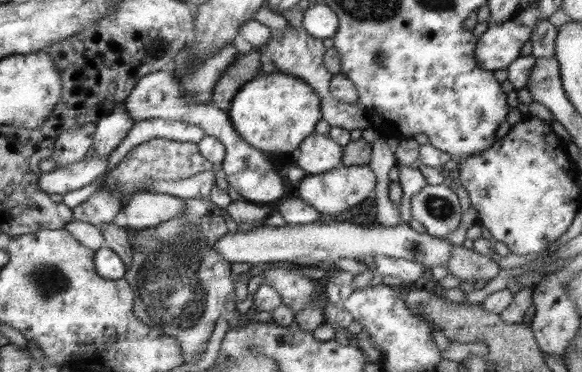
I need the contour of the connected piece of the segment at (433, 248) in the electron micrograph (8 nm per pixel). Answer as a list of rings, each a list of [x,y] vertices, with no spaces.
[[[345,221],[343,223],[315,222],[306,225],[287,224],[284,227],[272,227],[265,223],[258,224],[250,231],[228,233],[218,239],[215,251],[230,264],[250,263],[256,269],[258,265],[278,262],[291,262],[295,266],[318,266],[328,263],[331,266],[340,259],[361,261],[374,256],[404,259],[424,265],[426,269],[445,266],[450,260],[454,245],[446,238],[434,237],[428,233],[418,233],[408,224],[385,227],[376,224],[371,227]]]

